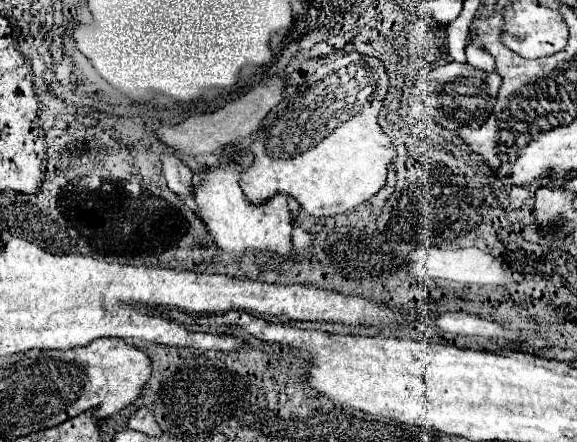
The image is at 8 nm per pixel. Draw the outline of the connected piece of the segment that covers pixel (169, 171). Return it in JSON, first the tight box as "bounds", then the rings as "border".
{"bounds":[163,155,193,201],"border":[[[165,155],[163,157],[163,175],[167,179],[169,189],[177,197],[181,197],[181,201],[187,201],[193,195],[193,183],[191,183],[193,173],[175,155]]]}

